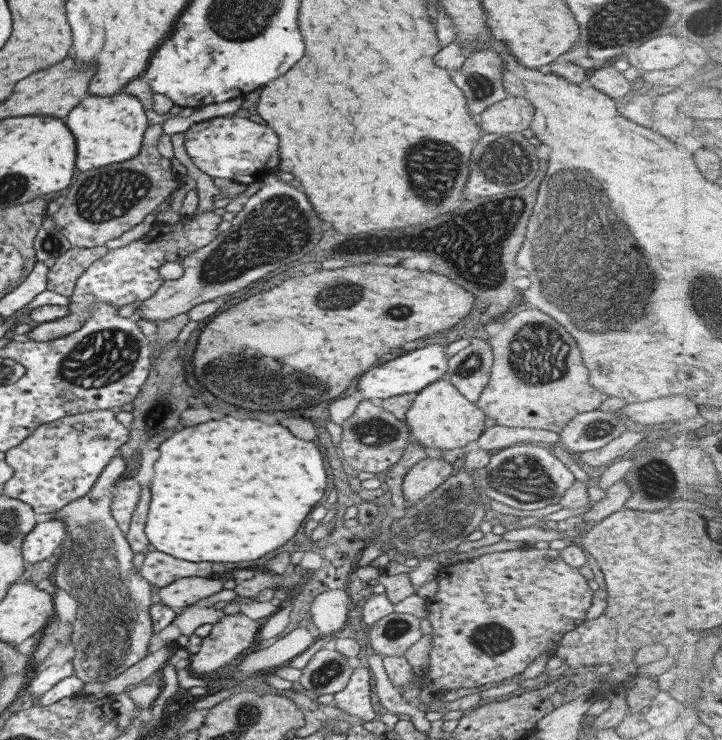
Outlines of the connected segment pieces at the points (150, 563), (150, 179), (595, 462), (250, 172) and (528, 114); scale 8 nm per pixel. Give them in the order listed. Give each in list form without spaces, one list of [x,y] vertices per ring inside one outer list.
[[[146,552],[138,574],[150,585],[159,589],[181,578],[213,578],[211,562],[185,562],[163,554]]]
[[[149,126],[143,133],[139,152],[129,160],[93,168],[89,172],[79,172],[75,180],[67,186],[65,198],[61,198],[59,209],[50,215],[55,230],[61,232],[71,247],[91,248],[103,246],[107,240],[113,240],[143,221],[154,208],[165,201],[177,189],[178,179],[171,173],[169,160],[163,158],[156,149],[158,138],[162,135],[162,126]]]
[[[626,429],[625,432],[612,438],[607,444],[587,452],[580,452],[580,455],[577,456],[581,456],[581,462],[585,462],[589,466],[599,466],[599,464],[605,464],[605,462],[609,462],[609,460],[613,460],[618,456],[629,455],[630,452],[627,452],[629,450],[627,446],[635,444],[637,440],[639,440],[639,433]]]
[[[213,118],[189,126],[184,132],[184,148],[191,162],[211,178],[228,178],[246,186],[262,181],[278,165],[277,136],[265,125],[252,122],[249,118]]]
[[[508,96],[482,110],[478,124],[485,133],[521,132],[529,128],[533,114],[531,103]]]

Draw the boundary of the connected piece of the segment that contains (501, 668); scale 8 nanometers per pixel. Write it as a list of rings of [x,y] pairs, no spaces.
[[[522,545],[516,550],[483,554],[470,561],[440,566],[434,579],[437,592],[424,602],[426,618],[431,625],[431,643],[422,686],[438,695],[501,682],[523,672],[527,664],[542,653],[556,651],[560,637],[583,622],[593,594],[578,569],[564,564],[559,554],[549,548],[536,550]]]

